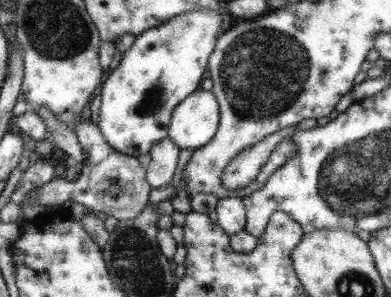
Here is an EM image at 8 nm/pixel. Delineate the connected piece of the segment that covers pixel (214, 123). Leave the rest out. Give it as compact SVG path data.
M199 89L177 108L168 138L180 149L206 146L221 125L221 105L211 91Z

